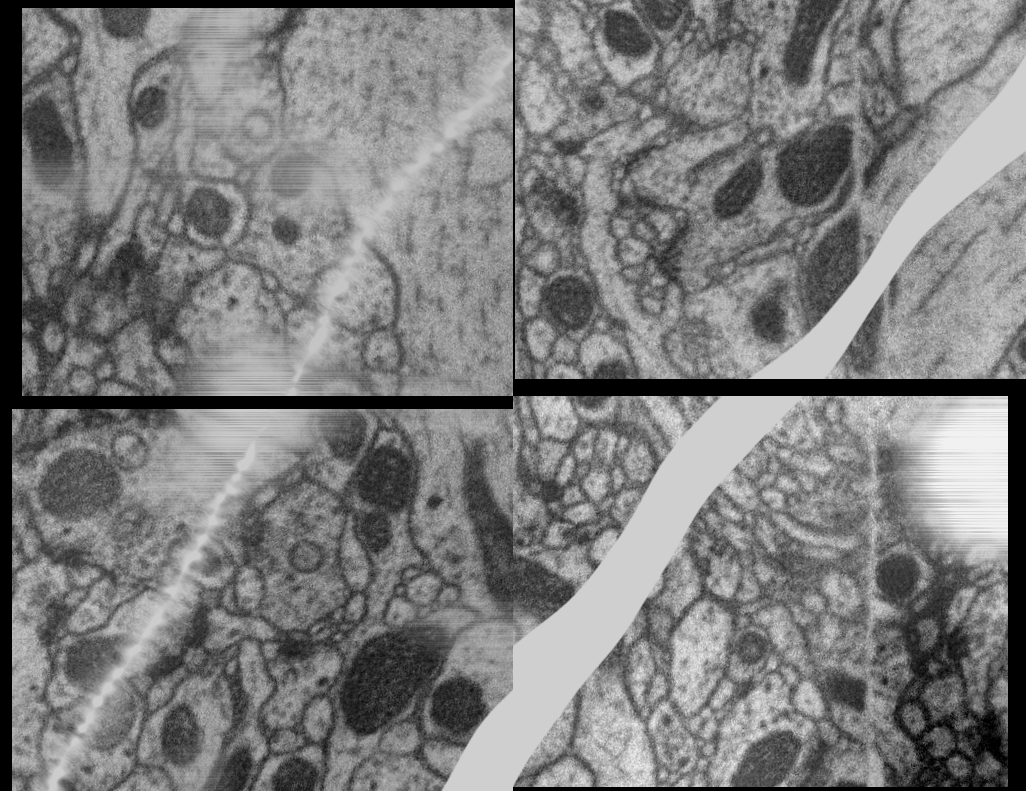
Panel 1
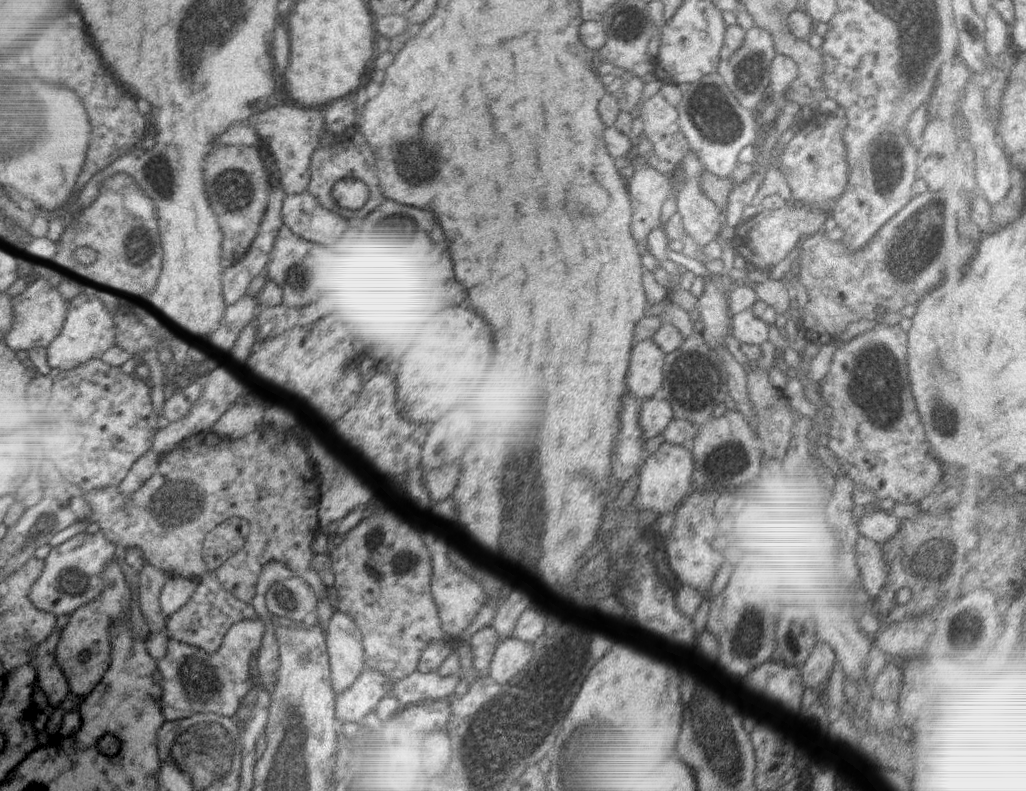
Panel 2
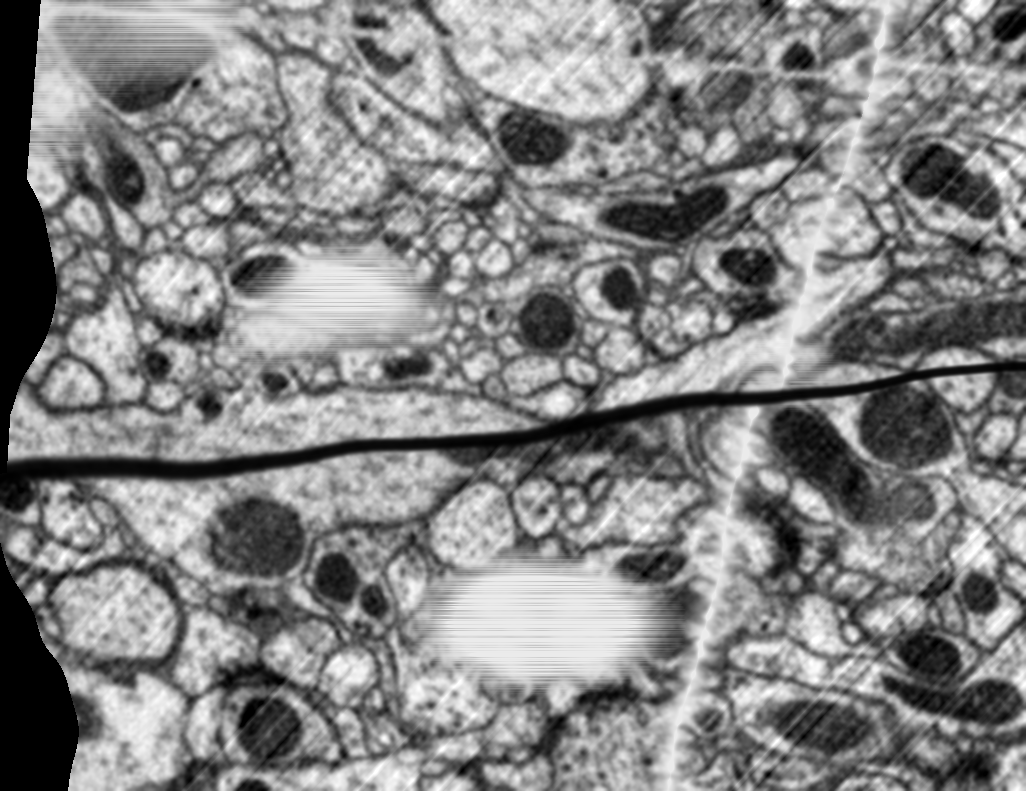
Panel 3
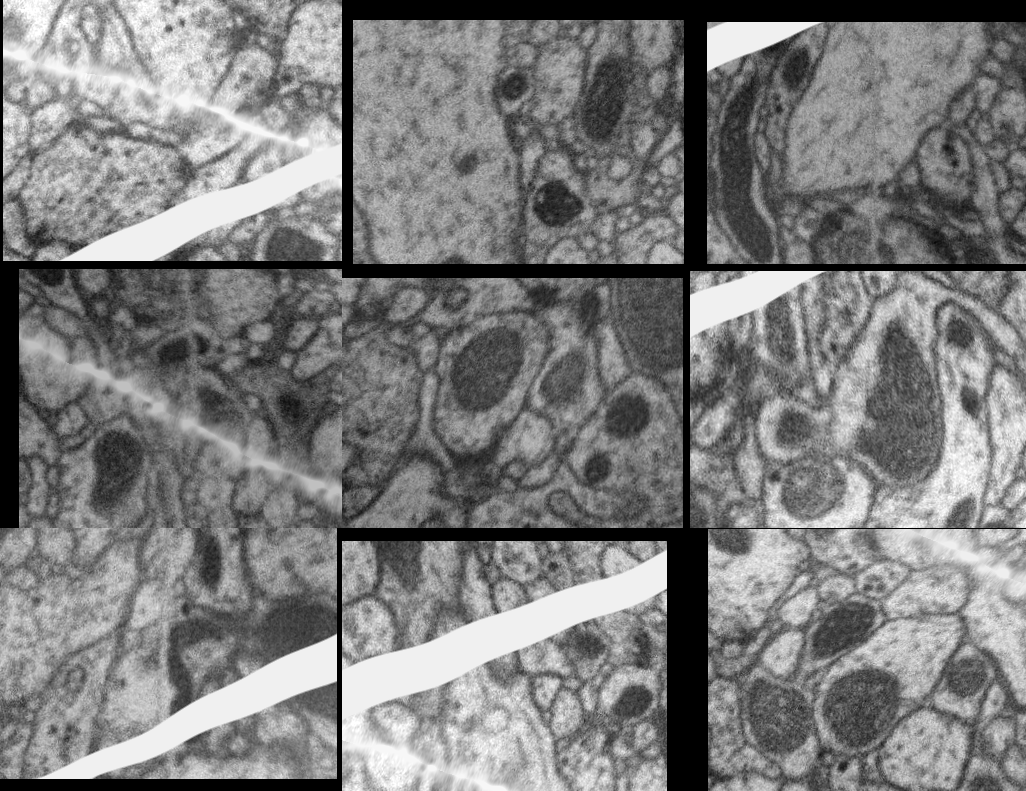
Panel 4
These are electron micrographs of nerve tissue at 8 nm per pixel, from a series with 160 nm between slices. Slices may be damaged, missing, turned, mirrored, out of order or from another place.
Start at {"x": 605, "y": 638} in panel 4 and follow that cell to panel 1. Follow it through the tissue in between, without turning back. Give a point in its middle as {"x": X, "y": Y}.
{"x": 571, "y": 304}

